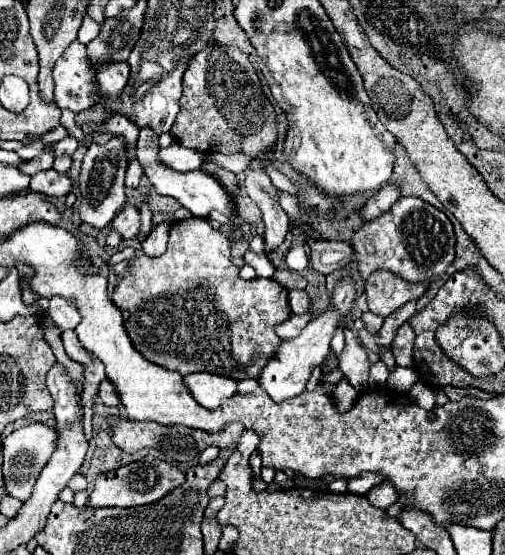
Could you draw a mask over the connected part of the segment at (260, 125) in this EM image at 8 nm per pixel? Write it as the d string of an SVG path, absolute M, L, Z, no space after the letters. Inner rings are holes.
M213 43L211 47L201 49L187 65L187 73L183 73L183 95L179 105L181 109L175 117L171 133L161 134L159 145L166 148L174 142L175 137L183 147L213 153L209 155L211 161L203 163L203 171L211 173L217 167L223 167L239 175L251 167L253 159L265 157L277 141L275 109L265 97L249 57L239 47Z

